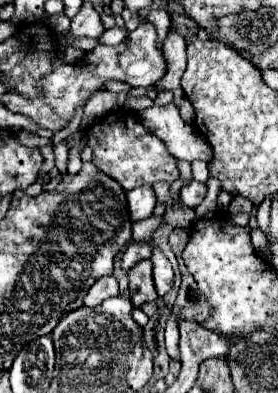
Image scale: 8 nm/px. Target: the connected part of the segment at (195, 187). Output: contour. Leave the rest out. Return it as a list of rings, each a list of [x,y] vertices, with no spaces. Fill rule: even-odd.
[[[192,180],[190,184],[186,184],[182,190],[180,190],[180,200],[188,206],[188,208],[196,208],[206,196],[206,184],[202,182],[196,182]]]

